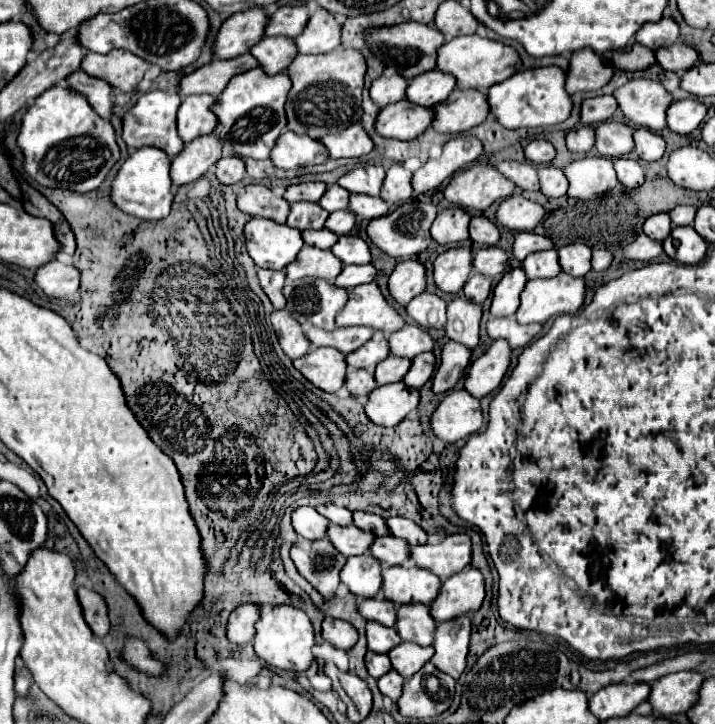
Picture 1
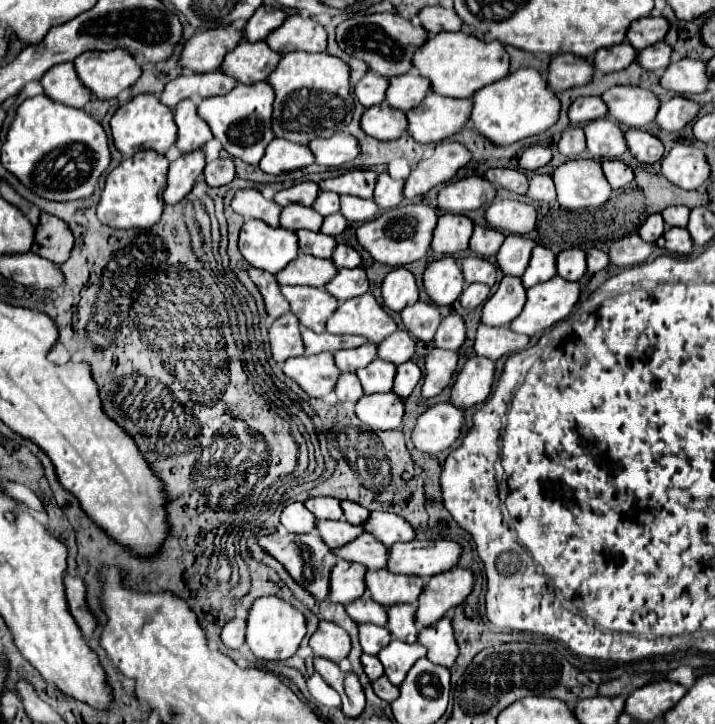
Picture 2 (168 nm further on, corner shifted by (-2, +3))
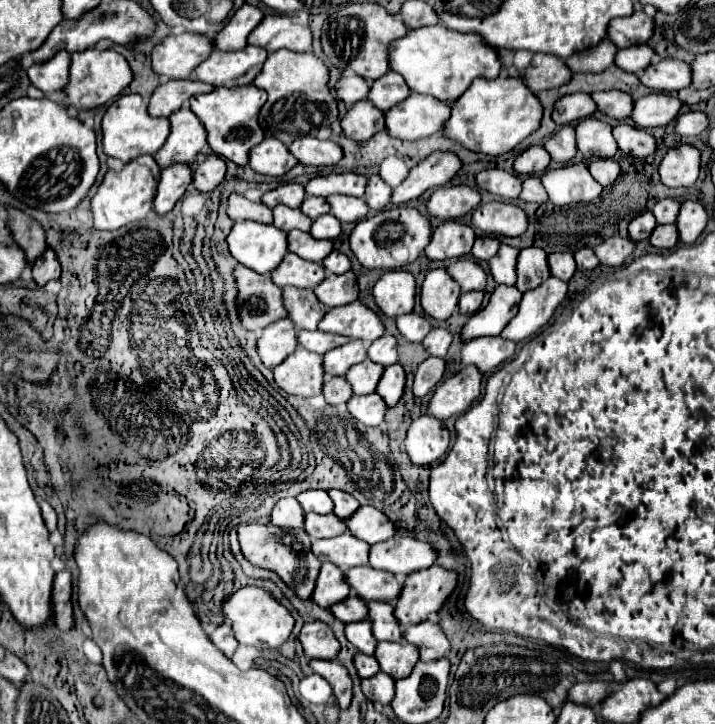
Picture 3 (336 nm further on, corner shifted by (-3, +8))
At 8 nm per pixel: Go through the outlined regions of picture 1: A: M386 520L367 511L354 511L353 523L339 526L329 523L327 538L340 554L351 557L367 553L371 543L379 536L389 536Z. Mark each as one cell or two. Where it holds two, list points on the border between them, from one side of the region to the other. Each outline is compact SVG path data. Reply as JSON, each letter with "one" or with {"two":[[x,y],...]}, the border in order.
{"A":{"two":[[353,523],[361,529],[370,530],[377,536]]}}

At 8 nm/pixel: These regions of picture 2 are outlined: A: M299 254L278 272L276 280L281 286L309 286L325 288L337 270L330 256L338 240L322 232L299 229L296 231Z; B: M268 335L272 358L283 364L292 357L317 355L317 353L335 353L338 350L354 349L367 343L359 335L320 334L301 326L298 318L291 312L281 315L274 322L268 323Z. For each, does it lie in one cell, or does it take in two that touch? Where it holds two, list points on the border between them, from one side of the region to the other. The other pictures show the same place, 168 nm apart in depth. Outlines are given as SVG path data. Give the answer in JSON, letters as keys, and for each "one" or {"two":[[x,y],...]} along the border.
{"A":{"two":[[299,252],[314,256],[329,259]]},"B":{"two":[[301,326],[300,336],[305,353]]}}

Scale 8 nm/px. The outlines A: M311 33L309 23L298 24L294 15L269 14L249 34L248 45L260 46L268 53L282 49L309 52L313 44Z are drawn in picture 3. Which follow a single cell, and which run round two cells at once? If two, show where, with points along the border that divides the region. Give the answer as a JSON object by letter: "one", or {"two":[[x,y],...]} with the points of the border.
{"A":"one"}

